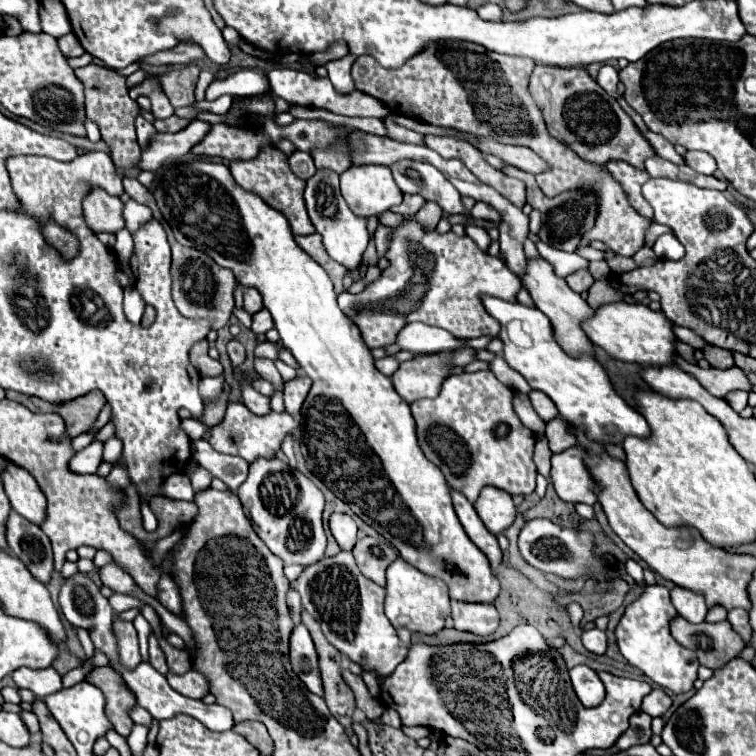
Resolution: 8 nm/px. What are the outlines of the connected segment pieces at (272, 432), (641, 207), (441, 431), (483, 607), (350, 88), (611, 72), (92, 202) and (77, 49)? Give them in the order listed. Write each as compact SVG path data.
M230 402L224 420L216 426L216 432L210 432L208 440L216 452L242 456L244 460L252 462L258 456L274 456L274 452L280 448L284 436L288 432L294 432L296 428L298 428L298 422L288 412L284 412L284 414L270 412L266 416L254 416L248 408L244 408L244 404Z
M610 160L606 164L608 172L624 186L628 198L630 198L630 204L646 218L652 218L652 208L650 204L644 200L642 196L642 184L650 178L646 170L640 170L640 168L634 168L632 164L626 164L626 162L618 162L618 160Z
M462 372L446 378L438 398L416 400L410 404L412 416L416 420L416 432L420 448L426 452L426 458L434 462L450 488L462 492L470 502L476 502L480 490L484 486L496 486L506 490L508 494L532 494L536 488L536 464L532 460L534 454L534 434L526 428L514 412L512 406L514 390L502 384L494 372Z
M452 600L454 628L470 630L476 634L492 634L498 628L498 610L494 604L470 604Z
M344 56L342 60L334 60L330 64L326 64L326 70L328 70L328 78L332 82L332 86L342 92L342 94L350 94L354 92L354 80L350 76L350 66L356 58L354 56Z
M604 64L600 70L598 70L598 76L596 76L596 82L614 98L618 98L618 70L610 64Z
M94 188L90 196L84 198L84 218L94 232L116 234L124 228L120 198L108 196L104 190Z
M72 32L66 34L66 36L62 36L58 40L58 44L60 44L62 54L66 54L66 56L80 56L80 54L84 54L84 48L78 44L78 38Z

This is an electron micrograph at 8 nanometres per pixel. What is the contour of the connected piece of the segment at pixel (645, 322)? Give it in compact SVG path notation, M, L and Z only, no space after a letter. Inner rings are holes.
M614 302L598 308L592 318L582 324L588 338L604 348L612 358L622 362L636 362L640 366L674 366L676 364L676 334L672 322L664 316L662 310L654 312L644 304Z

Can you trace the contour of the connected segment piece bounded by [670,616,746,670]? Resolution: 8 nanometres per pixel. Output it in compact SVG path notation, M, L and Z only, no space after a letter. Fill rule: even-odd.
M676 616L676 620L670 622L670 632L678 644L698 654L702 666L712 670L736 658L746 646L742 638L730 628L728 620L716 624L690 624L688 620L682 620L682 616Z

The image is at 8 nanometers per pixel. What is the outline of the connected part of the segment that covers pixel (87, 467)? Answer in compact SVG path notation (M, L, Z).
M92 440L84 450L80 450L70 460L70 470L76 474L94 474L102 464L102 450L104 450L104 442Z

